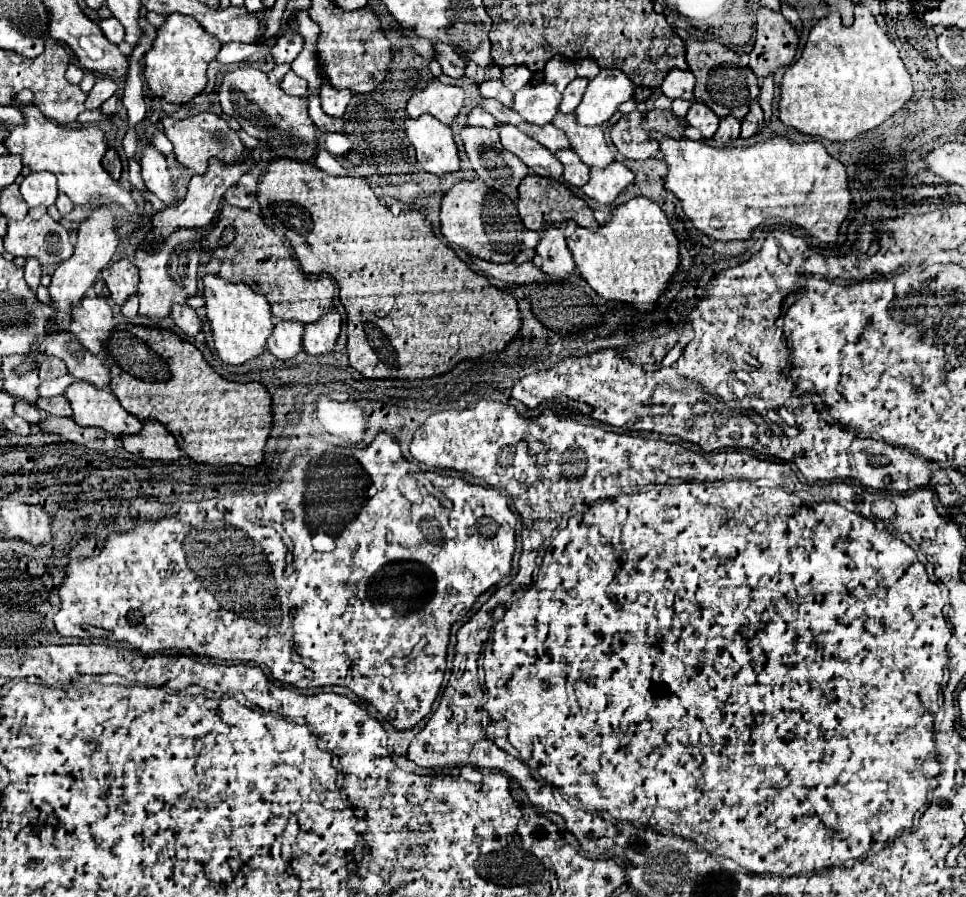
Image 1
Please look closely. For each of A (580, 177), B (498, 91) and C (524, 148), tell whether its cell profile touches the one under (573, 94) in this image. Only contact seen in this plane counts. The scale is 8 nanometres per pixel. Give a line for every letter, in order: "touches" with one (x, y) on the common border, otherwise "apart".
A: apart
B: apart
C: apart

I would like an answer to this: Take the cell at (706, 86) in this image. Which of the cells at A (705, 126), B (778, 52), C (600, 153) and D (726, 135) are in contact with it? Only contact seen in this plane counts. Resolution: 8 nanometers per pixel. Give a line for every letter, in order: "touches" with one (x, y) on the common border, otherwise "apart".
A: touches (708, 107)
B: touches (751, 69)
C: apart
D: touches (731, 116)

